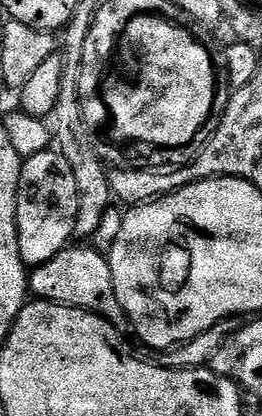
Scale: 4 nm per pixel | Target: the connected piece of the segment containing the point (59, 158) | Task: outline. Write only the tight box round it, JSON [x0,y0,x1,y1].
[17,148,81,268]

